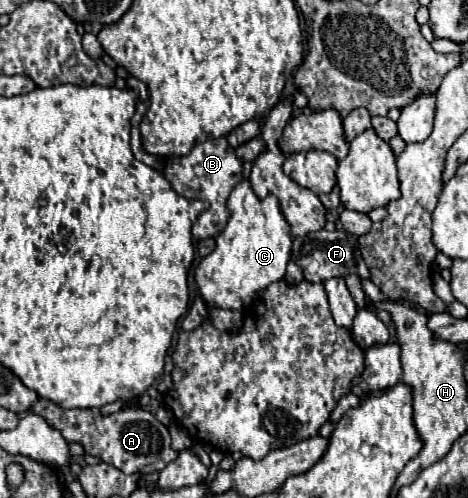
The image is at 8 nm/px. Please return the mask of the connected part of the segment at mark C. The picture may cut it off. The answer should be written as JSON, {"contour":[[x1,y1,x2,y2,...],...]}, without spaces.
{"contour":[[243,180,235,190,231,192,227,200,227,210,229,210,229,220,223,232,217,236,217,248,205,256,199,266,195,268,195,284,199,288,201,298,205,300,207,308,225,308,225,310,241,310,249,306,255,298,259,298,259,292,265,290,269,284,281,280,285,276,287,262,291,258,291,236,289,236,289,224,285,222,279,202,273,194,269,194,265,200,259,200,249,182]]}

